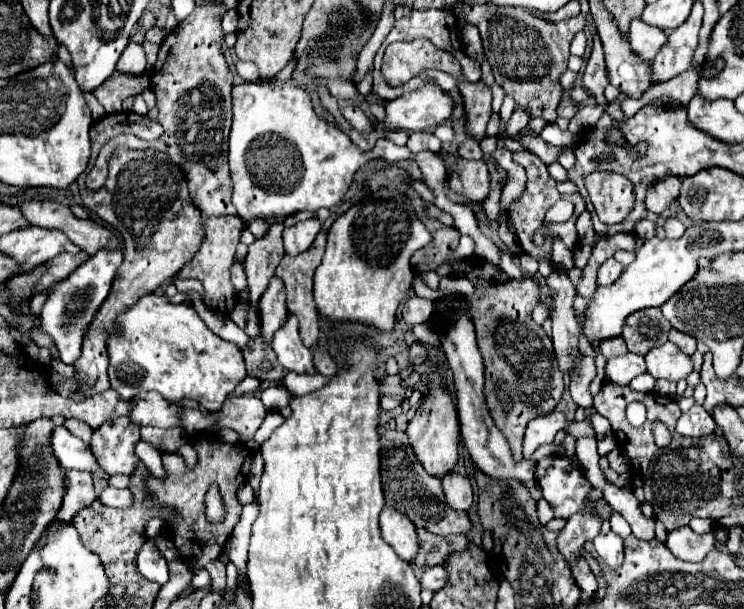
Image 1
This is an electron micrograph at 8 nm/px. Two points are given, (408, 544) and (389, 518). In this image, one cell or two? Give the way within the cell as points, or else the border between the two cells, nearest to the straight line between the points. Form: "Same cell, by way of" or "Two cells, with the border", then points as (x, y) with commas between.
Same cell, by way of (399, 532)

